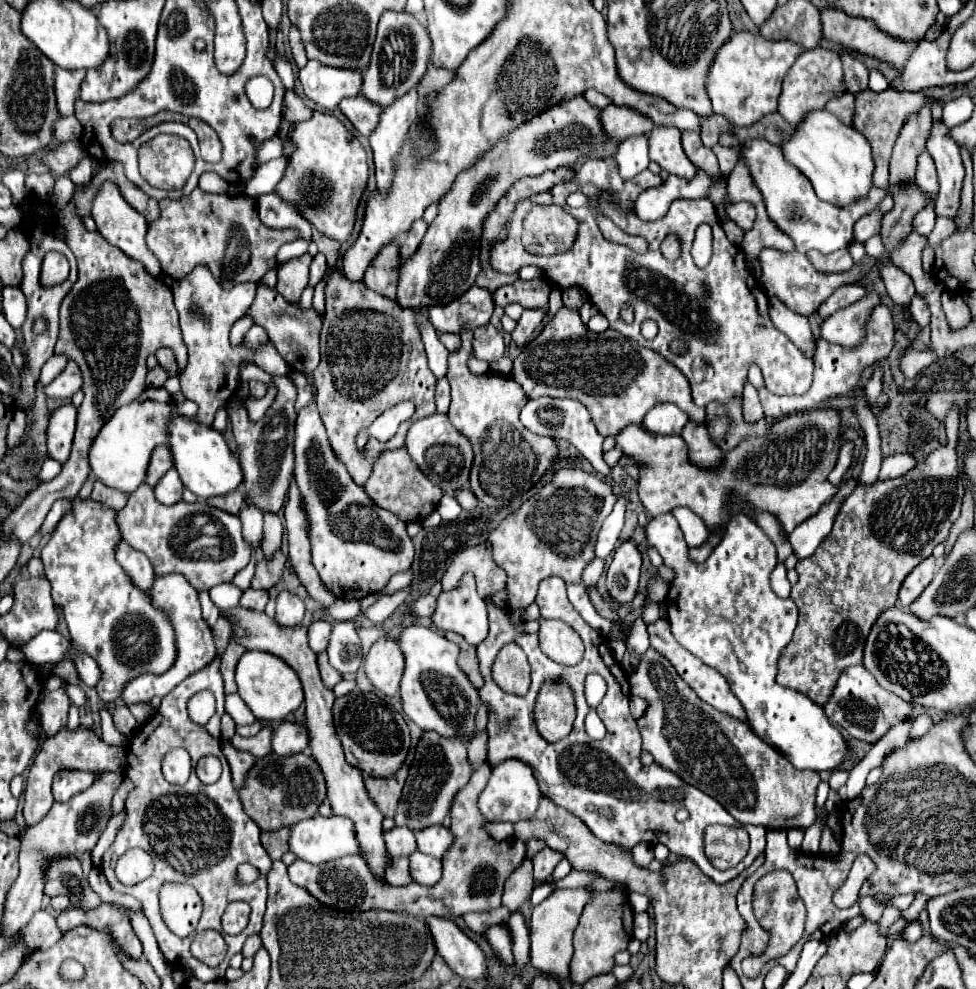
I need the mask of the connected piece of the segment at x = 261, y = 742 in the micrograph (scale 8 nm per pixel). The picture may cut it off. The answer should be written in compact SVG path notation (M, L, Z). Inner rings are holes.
M263 727L255 737L239 737L235 735L231 739L231 743L237 749L245 749L249 753L253 753L255 757L263 757L267 753L271 753L271 737L273 737L273 729L271 727Z

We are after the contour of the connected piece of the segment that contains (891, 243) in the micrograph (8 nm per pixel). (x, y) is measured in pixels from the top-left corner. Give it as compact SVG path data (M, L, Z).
M915 185L913 189L897 189L897 193L893 193L893 201L895 207L885 213L881 225L881 239L887 253L905 241L905 237L913 231L913 217L925 207L925 197L921 197L921 191Z

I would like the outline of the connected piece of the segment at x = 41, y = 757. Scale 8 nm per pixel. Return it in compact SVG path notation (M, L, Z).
M79 727L77 731L61 729L57 735L47 737L27 773L27 787L23 793L23 801L25 801L23 815L25 815L27 825L39 823L51 809L51 805L53 805L51 783L53 783L55 773L59 773L63 769L79 769L79 771L89 771L89 773L105 773L105 771L125 773L125 765L127 765L125 749L105 743L103 739L99 739L93 731L89 731L85 727Z

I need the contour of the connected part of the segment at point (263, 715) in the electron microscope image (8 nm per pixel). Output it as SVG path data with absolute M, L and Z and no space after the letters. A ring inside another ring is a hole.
M245 651L237 663L235 671L237 693L253 715L261 721L281 721L289 713L297 711L303 703L303 687L297 673L277 655L267 651Z

